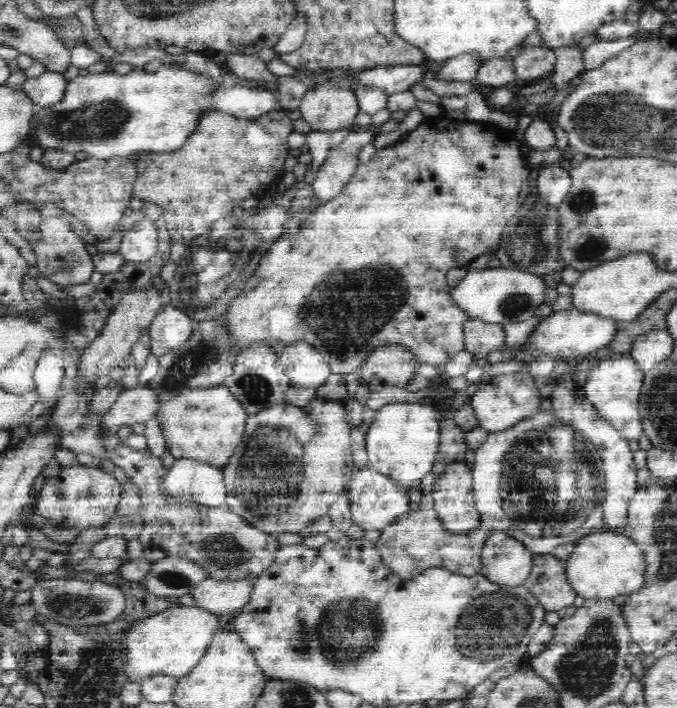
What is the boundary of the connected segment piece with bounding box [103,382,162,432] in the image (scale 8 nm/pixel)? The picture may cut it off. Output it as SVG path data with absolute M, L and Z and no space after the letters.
M138 383L134 388L124 389L103 418L103 424L118 431L122 424L146 422L158 415L162 402L155 388Z

